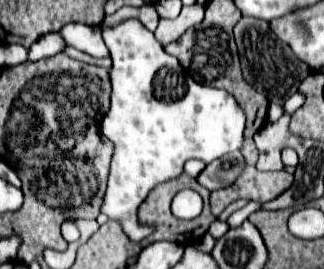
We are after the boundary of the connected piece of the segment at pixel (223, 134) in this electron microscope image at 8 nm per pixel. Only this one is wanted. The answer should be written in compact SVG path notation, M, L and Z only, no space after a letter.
M126 19L112 27L102 27L102 39L112 55L112 105L102 121L100 133L114 145L102 213L106 213L110 219L118 219L128 237L140 243L142 239L146 239L146 235L154 231L152 226L142 225L136 219L136 209L148 197L148 193L156 185L180 177L182 167L188 159L212 163L214 159L220 159L226 153L240 151L244 141L244 125L236 121L236 99L228 91L196 83L188 75L188 71L178 63L178 59L168 55L154 37L154 33L150 33L138 19Z

